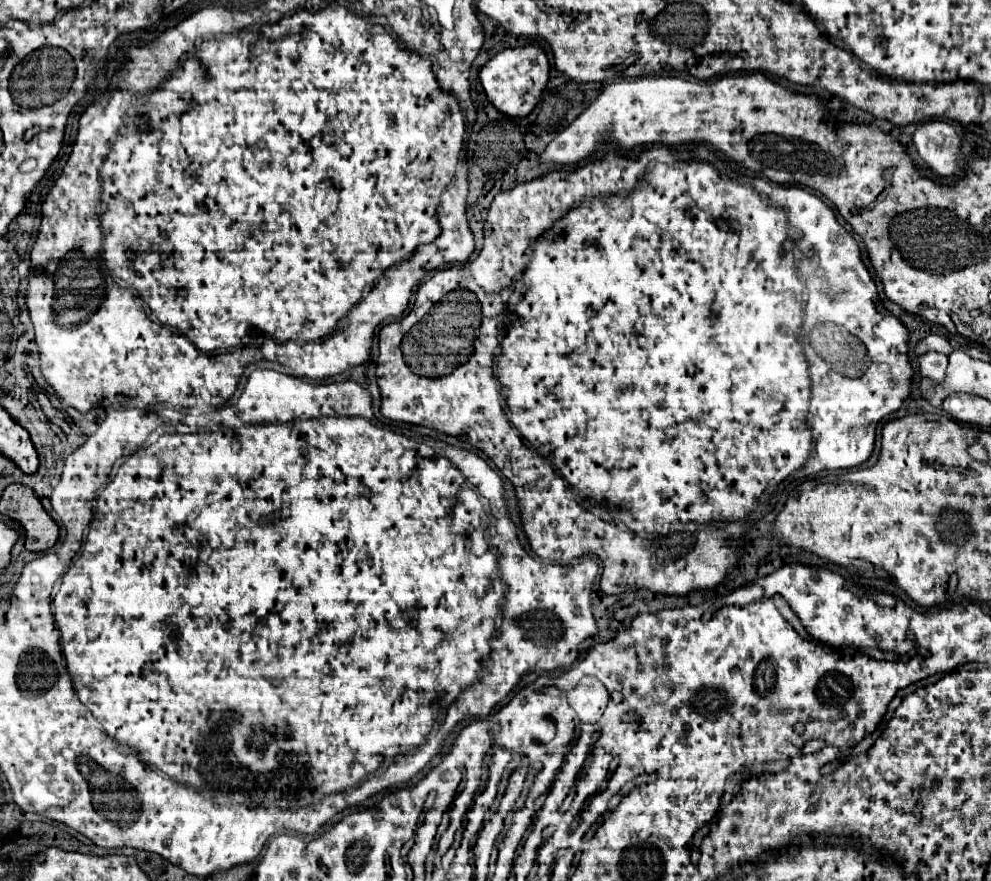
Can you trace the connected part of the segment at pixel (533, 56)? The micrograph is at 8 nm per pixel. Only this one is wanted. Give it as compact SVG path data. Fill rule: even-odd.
M525 45L515 49L505 49L497 53L491 61L483 65L479 71L481 85L489 97L489 101L509 117L527 117L541 99L543 89L549 79L549 59L539 45Z

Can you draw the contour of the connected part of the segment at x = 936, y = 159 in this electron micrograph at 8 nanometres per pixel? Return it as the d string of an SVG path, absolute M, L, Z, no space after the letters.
M929 121L913 135L917 153L937 175L953 175L961 157L961 141L955 129L943 121Z

